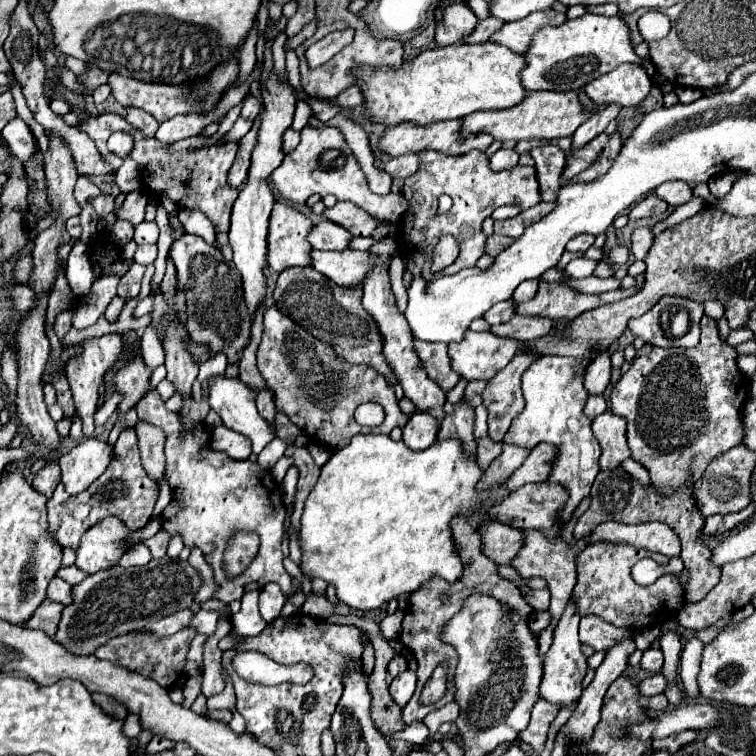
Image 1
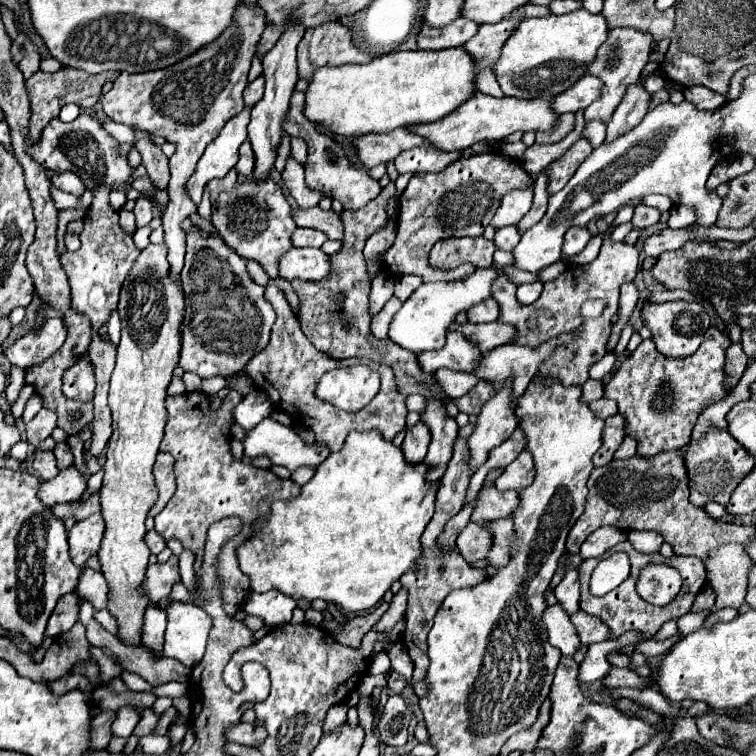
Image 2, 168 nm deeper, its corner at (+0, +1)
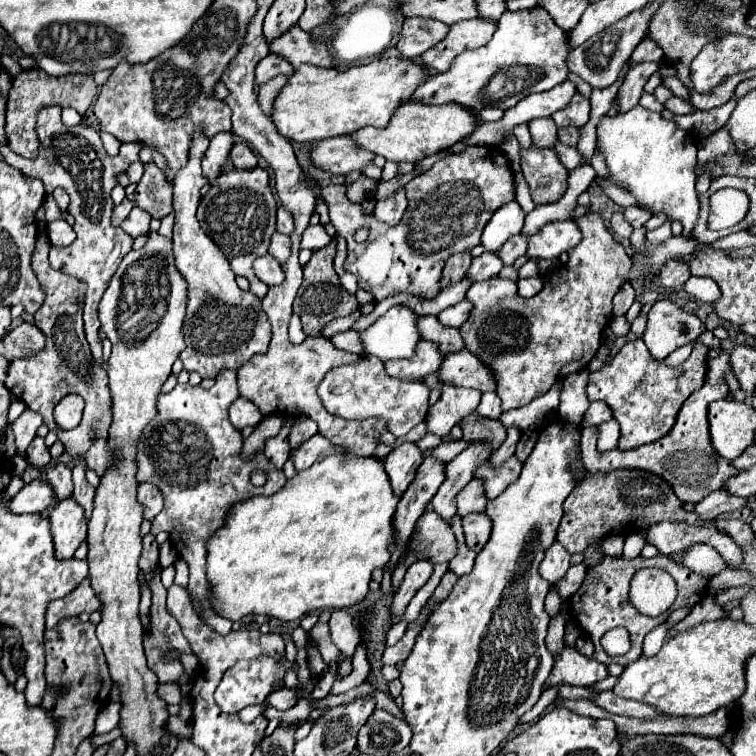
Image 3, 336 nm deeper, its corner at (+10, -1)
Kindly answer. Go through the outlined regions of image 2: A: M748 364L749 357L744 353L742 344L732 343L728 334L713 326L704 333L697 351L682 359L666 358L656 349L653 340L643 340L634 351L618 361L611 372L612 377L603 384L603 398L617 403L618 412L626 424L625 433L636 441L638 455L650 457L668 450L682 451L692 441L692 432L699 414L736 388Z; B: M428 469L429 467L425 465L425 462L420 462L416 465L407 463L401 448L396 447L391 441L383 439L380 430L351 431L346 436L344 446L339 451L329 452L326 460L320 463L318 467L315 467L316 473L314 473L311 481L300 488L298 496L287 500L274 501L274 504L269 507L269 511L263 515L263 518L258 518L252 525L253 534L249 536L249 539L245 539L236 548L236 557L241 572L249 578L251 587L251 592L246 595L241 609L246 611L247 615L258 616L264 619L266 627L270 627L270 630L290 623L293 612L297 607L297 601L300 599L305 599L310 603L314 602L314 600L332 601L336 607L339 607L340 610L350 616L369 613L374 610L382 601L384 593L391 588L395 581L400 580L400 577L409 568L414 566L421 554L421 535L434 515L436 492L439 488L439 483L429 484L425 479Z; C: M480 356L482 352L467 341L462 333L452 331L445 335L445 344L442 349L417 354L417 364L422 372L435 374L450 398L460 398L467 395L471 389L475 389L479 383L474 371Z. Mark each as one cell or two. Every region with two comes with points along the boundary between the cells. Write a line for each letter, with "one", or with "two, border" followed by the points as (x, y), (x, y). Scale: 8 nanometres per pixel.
A: two, border (732, 344), (725, 350), (723, 363), (723, 389), (726, 394)
B: two, border (251, 591), (265, 592), (268, 589), (276, 589), (288, 594), (296, 601)
C: two, border (435, 373), (440, 367), (474, 373)

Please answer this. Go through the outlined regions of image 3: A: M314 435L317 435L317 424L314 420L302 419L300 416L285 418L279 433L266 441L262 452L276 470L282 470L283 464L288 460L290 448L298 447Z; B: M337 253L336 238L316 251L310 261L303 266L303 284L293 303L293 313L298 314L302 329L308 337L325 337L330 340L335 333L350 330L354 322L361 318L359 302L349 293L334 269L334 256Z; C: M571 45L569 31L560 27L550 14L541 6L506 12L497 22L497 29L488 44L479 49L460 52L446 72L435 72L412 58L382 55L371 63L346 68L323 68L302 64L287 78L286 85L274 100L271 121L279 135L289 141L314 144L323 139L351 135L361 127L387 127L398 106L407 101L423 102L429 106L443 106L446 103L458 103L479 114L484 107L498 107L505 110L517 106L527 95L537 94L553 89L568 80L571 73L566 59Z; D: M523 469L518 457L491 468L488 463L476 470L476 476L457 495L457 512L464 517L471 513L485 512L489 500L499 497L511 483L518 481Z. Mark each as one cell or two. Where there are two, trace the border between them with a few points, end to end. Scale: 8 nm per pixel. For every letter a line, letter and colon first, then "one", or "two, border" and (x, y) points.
A: two, border (292, 419), (287, 434), (288, 444), (291, 447)
B: two, border (359, 309), (351, 314), (339, 316), (331, 320), (320, 331), (322, 335)
C: two, border (434, 71), (414, 90), (410, 97), (411, 100)
D: two, border (476, 475), (484, 482), (484, 492), (489, 499)

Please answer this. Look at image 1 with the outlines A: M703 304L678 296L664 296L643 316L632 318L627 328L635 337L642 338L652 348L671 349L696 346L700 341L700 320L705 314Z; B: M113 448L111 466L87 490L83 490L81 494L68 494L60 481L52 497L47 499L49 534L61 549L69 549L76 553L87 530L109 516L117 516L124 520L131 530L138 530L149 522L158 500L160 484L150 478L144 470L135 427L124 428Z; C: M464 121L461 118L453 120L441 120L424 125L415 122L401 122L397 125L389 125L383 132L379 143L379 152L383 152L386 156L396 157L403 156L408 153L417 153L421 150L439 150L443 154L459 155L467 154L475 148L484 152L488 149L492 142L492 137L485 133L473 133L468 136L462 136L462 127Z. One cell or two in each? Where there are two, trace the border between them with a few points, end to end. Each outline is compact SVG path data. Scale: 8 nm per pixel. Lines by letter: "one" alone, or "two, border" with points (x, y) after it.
A: one
B: one
C: one

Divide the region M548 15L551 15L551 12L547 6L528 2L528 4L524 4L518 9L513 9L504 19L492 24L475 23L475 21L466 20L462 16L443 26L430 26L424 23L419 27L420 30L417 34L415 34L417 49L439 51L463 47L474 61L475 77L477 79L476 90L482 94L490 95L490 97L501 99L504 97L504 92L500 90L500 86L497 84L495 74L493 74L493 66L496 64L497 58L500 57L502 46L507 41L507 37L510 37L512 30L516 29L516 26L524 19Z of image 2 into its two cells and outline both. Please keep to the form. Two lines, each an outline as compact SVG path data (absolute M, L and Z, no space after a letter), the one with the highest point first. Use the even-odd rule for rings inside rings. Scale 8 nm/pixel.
M528 2L528 4L524 4L518 9L513 9L507 17L504 17L504 19L501 19L496 23L480 24L480 28L477 29L476 35L469 41L465 41L464 45L461 46L465 49L465 52L469 53L469 56L472 56L474 61L477 91L480 91L482 94L490 95L490 97L496 99L504 97L504 92L500 90L495 74L493 74L493 66L496 64L497 58L500 57L502 46L507 41L507 37L510 37L512 30L516 29L516 26L518 26L521 21L532 17L543 17L548 15L551 15L551 12L547 6Z
M460 16L448 25L430 26L424 23L415 34L417 49L439 51L461 47L476 35L479 23Z

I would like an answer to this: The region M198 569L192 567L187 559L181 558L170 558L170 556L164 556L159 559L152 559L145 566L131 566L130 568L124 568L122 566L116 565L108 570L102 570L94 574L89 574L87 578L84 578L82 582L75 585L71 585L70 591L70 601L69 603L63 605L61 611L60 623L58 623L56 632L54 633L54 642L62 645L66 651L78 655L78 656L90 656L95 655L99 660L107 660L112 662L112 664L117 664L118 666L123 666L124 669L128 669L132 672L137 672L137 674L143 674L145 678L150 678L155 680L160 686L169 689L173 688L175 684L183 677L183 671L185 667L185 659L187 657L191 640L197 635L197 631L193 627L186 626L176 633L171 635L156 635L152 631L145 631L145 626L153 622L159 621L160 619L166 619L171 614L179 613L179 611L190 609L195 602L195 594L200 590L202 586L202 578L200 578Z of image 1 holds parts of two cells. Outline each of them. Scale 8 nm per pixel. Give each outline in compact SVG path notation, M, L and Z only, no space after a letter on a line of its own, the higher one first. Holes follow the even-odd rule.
M164 556L159 559L152 559L145 566L131 566L130 568L124 568L122 566L116 565L112 568L108 568L108 570L102 570L94 574L89 574L87 578L84 578L84 580L82 580L82 582L71 585L70 601L69 603L63 605L60 623L58 623L56 632L54 633L53 637L54 642L62 645L66 651L78 656L95 655L96 649L106 644L106 642L109 642L109 640L112 640L112 638L120 637L122 635L135 631L144 630L146 625L159 621L160 619L166 619L166 617L169 617L174 613L179 613L179 611L190 609L190 606L192 606L195 602L196 592L198 592L202 586L202 578L200 577L201 576L198 573L198 569L192 567L187 559L170 558L170 556Z
M189 626L171 635L156 635L152 631L139 630L112 638L112 640L96 649L95 656L99 660L107 660L112 664L123 666L124 669L143 674L145 678L155 680L160 686L169 689L173 688L184 676L185 659L191 640L196 635L196 629Z

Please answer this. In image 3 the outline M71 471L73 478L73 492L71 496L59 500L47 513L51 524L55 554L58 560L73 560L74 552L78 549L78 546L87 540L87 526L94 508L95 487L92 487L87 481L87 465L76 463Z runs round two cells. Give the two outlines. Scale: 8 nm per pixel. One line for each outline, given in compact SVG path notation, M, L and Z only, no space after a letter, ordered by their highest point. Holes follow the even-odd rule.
M76 463L71 471L73 478L73 492L71 496L84 508L86 517L90 520L94 508L95 487L92 487L87 481L87 465L84 463Z
M72 496L59 500L47 513L58 560L73 560L78 546L87 540L89 520Z

